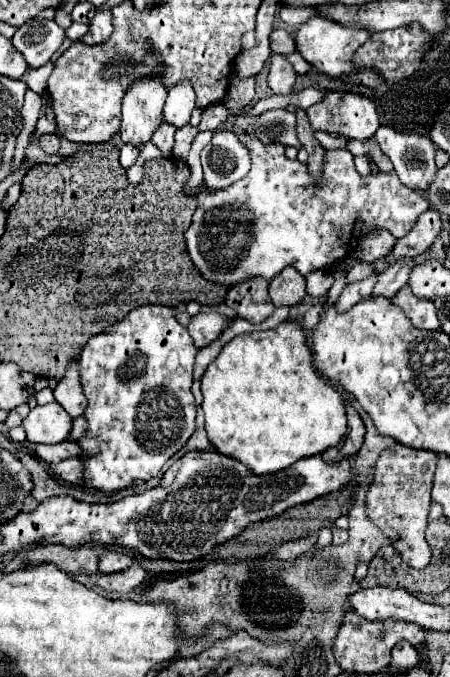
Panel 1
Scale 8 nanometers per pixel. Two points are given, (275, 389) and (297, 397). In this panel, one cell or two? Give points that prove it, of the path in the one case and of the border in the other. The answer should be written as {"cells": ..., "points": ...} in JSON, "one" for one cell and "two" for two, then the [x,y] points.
{"cells":"one","points":[[288,385]]}

